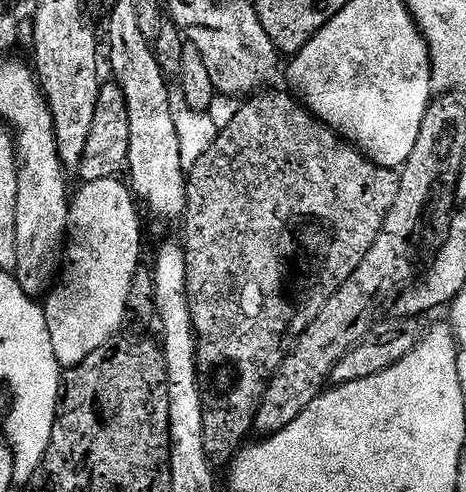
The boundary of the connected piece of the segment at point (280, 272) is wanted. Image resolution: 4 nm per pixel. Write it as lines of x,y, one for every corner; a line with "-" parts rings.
269,89
264,93
254,94
242,102
245,104
230,117
229,124
226,127
224,124
220,128
217,140
211,145
211,149
199,158
195,167
187,174
185,184
185,213
183,216
183,224
185,223
183,246
185,248
185,268
187,269
185,295
189,299
193,329
197,332
197,347
205,347
205,359
213,359
209,365
210,368
221,369
224,363
230,363
237,370
237,380
234,381
233,388
226,395
210,398
205,409
203,437
207,457
209,462
214,465
232,464
237,452
242,450
243,444
246,442
246,440
244,441
245,435
233,427
252,428
261,399
265,395
265,384
273,378
285,356
293,350
297,338
308,329
311,321
315,321
322,305
341,288
343,281
347,281
351,277
351,273
355,273
355,269
359,269
363,257
367,257
371,245
375,245
375,237
379,237
379,233
387,221
387,213
391,213
391,209
395,205
395,197
399,197
401,177
394,168
378,167
364,151
342,139
337,132
313,116
310,111
305,110
304,106
288,90
285,90
286,92
273,90

